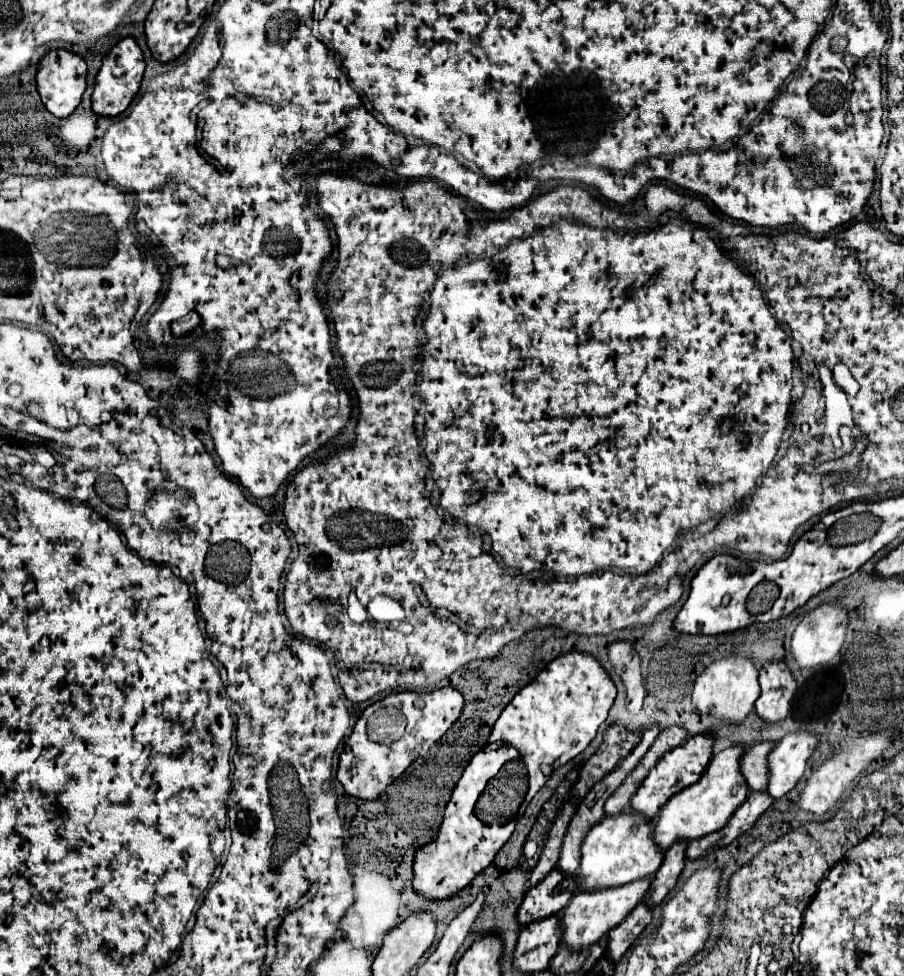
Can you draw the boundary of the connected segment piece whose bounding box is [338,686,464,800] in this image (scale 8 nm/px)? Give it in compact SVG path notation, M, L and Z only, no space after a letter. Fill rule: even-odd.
M452 686L434 690L434 692L424 692L424 694L420 694L420 692L390 694L384 700L376 702L374 706L366 708L362 712L360 720L356 722L352 736L346 742L346 748L340 754L338 780L342 782L344 790L354 798L376 800L386 790L386 786L390 786L390 782L396 780L418 758L418 752L428 752L430 746L436 744L450 730L450 726L460 718L462 708L464 708L464 698ZM380 706L396 706L402 710L402 714L408 720L404 736L398 742L394 742L392 746L374 744L366 734L366 720Z

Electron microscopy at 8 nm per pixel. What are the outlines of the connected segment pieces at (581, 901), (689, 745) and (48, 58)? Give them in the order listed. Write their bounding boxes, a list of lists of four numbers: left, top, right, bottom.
[[562,876,654,950],[632,734,714,818],[36,48,86,118]]

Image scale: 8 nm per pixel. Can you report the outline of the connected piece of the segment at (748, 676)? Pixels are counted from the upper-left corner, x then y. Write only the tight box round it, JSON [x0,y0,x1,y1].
[692,656,760,724]

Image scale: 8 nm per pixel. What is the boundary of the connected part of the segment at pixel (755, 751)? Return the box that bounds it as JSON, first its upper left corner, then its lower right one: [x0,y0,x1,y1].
[742,742,774,792]

